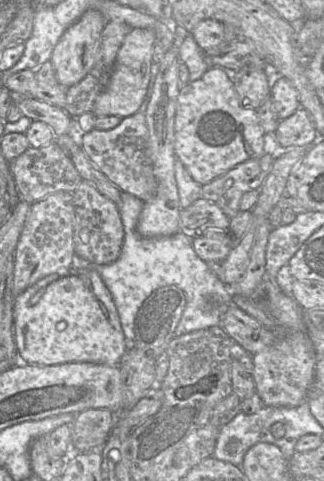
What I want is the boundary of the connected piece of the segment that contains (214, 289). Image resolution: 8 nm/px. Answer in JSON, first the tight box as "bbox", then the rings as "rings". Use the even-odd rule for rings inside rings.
{"bbox":[71,193,233,350],"rings":[[[121,193],[117,205],[124,227],[124,242],[119,258],[110,264],[99,265],[75,253],[71,266],[77,269],[95,269],[111,293],[117,308],[127,350],[133,348],[134,324],[144,301],[157,289],[177,286],[186,295],[186,307],[175,329],[176,337],[213,326],[222,326],[223,315],[233,305],[232,288],[217,276],[215,267],[202,260],[195,252],[192,239],[179,231],[170,236],[142,237],[137,232],[137,222],[144,202],[138,197]]]}

